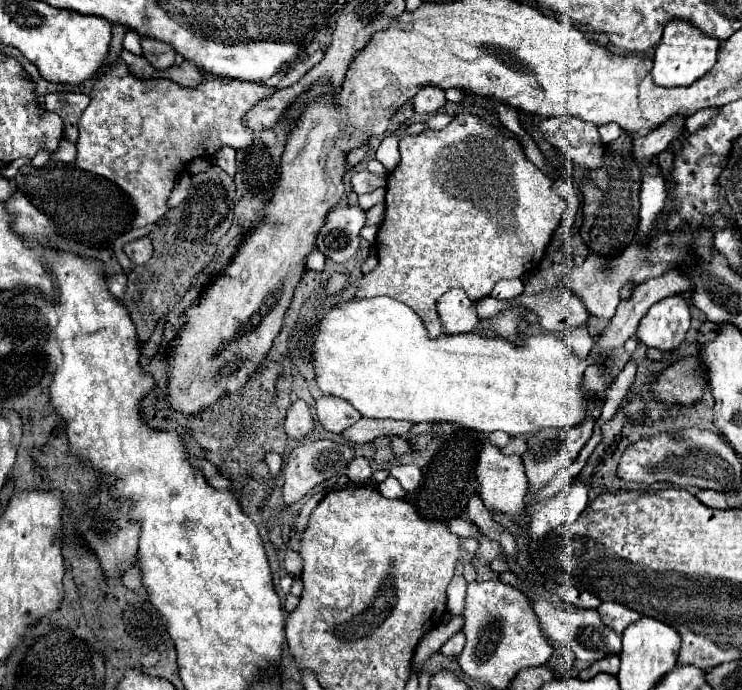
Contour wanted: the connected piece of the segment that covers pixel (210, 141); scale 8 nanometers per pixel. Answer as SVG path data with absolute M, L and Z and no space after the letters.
M123 59L113 61L93 83L91 103L83 111L79 119L79 139L77 139L77 165L85 171L101 175L111 183L119 185L131 199L135 209L133 229L118 237L114 243L115 255L125 271L132 270L131 260L123 251L123 246L135 239L147 235L153 227L145 227L157 223L167 213L167 199L171 189L175 187L177 177L185 171L185 165L197 157L213 157L221 145L229 145L233 149L247 147L253 141L253 133L245 131L243 115L255 107L257 101L265 99L265 95L275 93L273 87L265 87L249 81L231 81L223 83L219 79L209 79L201 83L197 89L185 89L171 79L155 77L155 79L139 79L135 77Z

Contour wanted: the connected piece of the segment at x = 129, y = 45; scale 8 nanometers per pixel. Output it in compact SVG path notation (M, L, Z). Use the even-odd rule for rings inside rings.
M127 31L127 33L125 33L125 37L123 37L123 47L125 47L127 51L135 53L135 55L141 55L141 53L143 53L143 49L141 49L141 39L139 39L139 35L137 35L135 31Z

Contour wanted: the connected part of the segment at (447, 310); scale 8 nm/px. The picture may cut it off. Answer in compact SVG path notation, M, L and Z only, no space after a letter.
M451 289L439 299L439 315L445 327L445 333L457 335L457 333L469 333L477 327L479 315L475 309L475 301L467 297L461 289Z

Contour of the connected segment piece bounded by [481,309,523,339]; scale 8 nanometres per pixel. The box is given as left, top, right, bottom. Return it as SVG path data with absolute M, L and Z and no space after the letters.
M509 309L509 311L505 311L505 313L501 313L499 317L495 317L495 319L491 319L491 321L487 321L487 319L483 319L481 321L481 327L483 329L493 329L495 331L495 335L499 335L499 337L517 337L517 333L519 333L519 321L523 319L523 313L521 313L521 309Z

